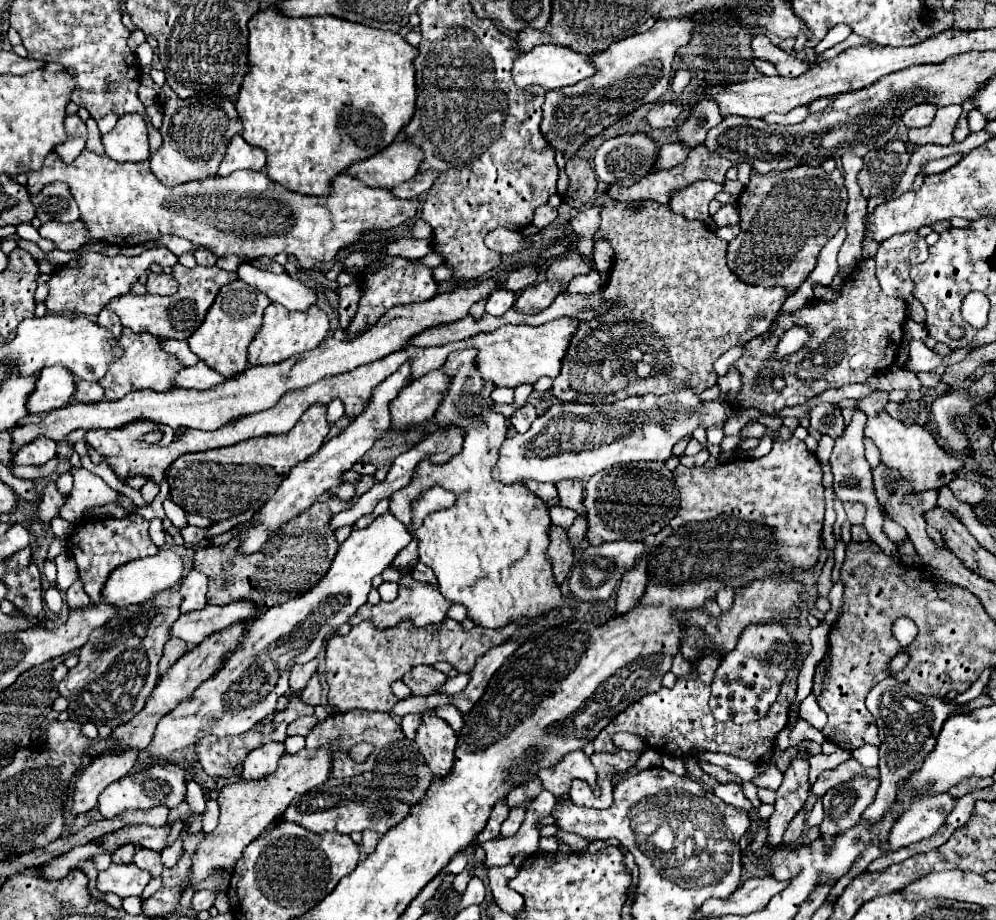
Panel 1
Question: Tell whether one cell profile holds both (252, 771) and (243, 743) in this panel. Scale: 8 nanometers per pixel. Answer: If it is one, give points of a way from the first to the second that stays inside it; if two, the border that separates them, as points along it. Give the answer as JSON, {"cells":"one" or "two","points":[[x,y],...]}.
{"cells":"two","points":[[242,777],[242,765],[245,757],[254,748],[259,748],[268,742],[284,742]]}

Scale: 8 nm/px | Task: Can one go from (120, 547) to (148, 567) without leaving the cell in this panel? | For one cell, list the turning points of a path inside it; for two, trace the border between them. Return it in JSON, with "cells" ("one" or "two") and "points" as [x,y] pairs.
{"cells":"two","points":[[103,601],[104,586],[116,568],[132,560],[155,556],[158,554],[159,549]]}

